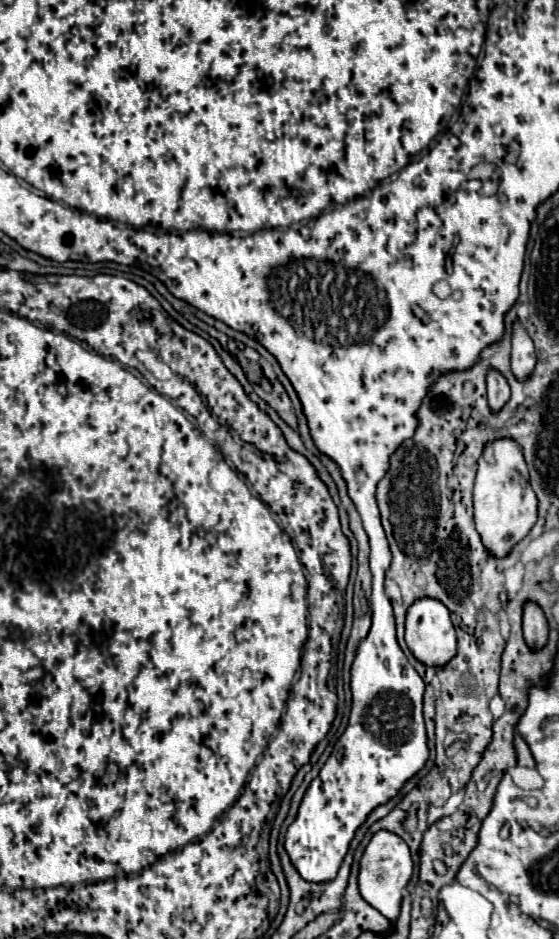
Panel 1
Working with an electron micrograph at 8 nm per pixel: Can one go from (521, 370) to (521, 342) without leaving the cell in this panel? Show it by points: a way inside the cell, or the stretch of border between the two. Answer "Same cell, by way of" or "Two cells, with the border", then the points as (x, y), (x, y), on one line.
Same cell, by way of (523, 356)

